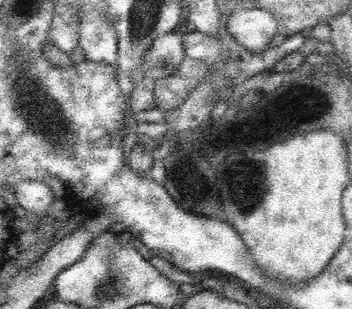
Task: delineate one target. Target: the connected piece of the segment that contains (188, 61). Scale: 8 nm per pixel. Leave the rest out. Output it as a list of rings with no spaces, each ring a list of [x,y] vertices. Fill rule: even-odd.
[[[185,56],[170,77],[155,80],[154,102],[163,112],[177,110],[208,76],[207,62]]]

